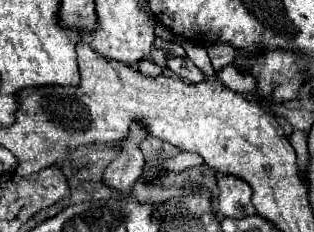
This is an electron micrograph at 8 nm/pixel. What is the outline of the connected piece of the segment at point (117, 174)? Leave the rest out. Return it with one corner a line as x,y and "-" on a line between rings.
140,122
130,124
130,132
122,142
120,156
104,172
106,186
116,188
122,194
128,194
128,190
142,176
142,170
144,170
144,156
140,152
140,142
146,136
148,136
146,126
142,126

